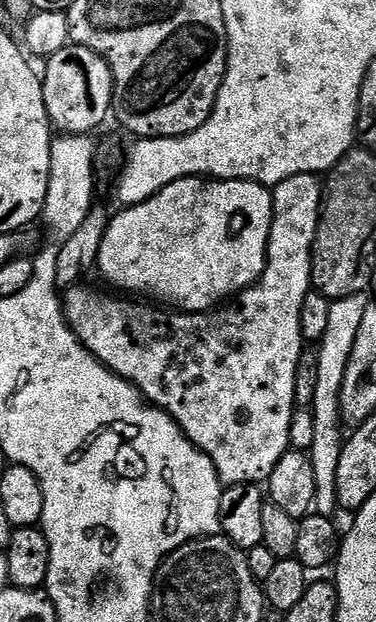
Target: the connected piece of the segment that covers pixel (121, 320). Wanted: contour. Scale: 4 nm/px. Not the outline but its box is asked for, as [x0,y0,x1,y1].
[63,175,322,485]

